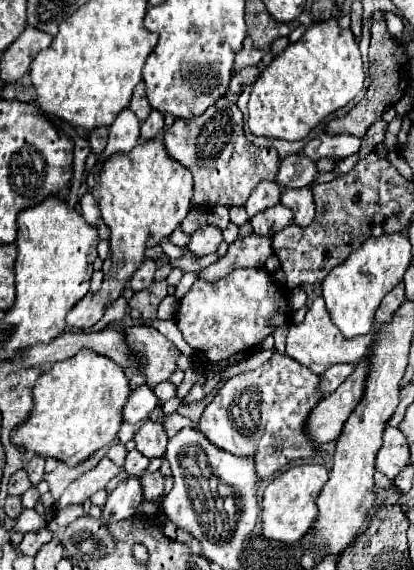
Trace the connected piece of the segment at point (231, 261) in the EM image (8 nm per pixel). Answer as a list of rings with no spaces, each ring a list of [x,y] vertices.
[[[260,235],[238,237],[234,243],[230,243],[228,253],[224,257],[220,257],[214,265],[198,273],[198,279],[218,281],[238,267],[264,267],[270,255],[272,255],[272,239],[262,239]]]

